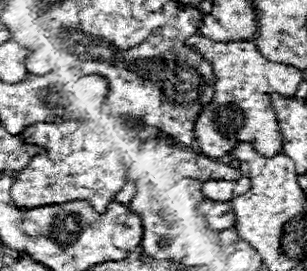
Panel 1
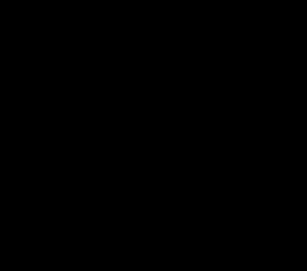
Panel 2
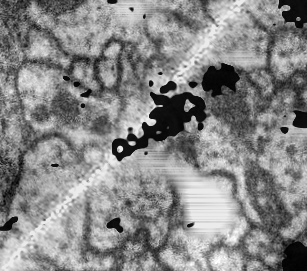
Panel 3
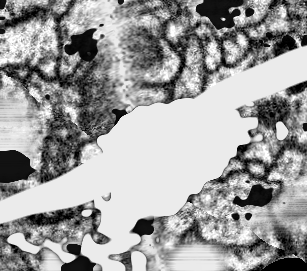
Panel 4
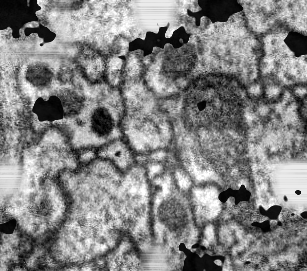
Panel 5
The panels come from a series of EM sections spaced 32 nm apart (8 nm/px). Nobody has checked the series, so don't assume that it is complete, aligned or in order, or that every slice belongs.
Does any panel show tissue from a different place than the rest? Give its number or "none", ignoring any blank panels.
none

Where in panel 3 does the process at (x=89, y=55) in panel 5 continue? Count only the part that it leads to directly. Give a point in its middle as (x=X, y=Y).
(x=85, y=72)

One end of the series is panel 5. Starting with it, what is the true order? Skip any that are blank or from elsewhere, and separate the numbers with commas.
5, 4, 1, 3

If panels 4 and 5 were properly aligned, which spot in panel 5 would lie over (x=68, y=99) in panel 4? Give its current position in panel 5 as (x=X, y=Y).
(x=254, y=123)

